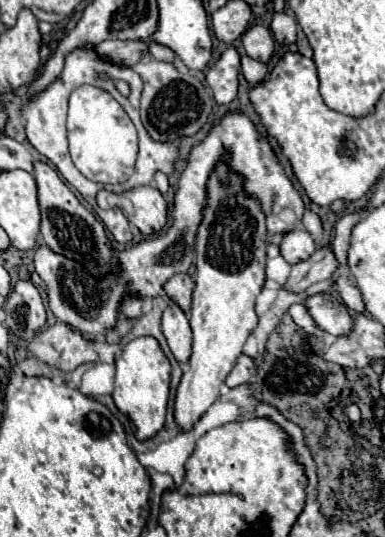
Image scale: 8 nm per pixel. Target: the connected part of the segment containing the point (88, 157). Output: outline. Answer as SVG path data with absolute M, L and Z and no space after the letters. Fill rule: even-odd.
M93 85L77 87L71 93L68 104L69 152L77 169L81 173L87 173L87 179L95 183L125 183L135 169L137 131L127 113L123 111L123 107L107 91ZM97 117L99 117L99 129L97 129Z

